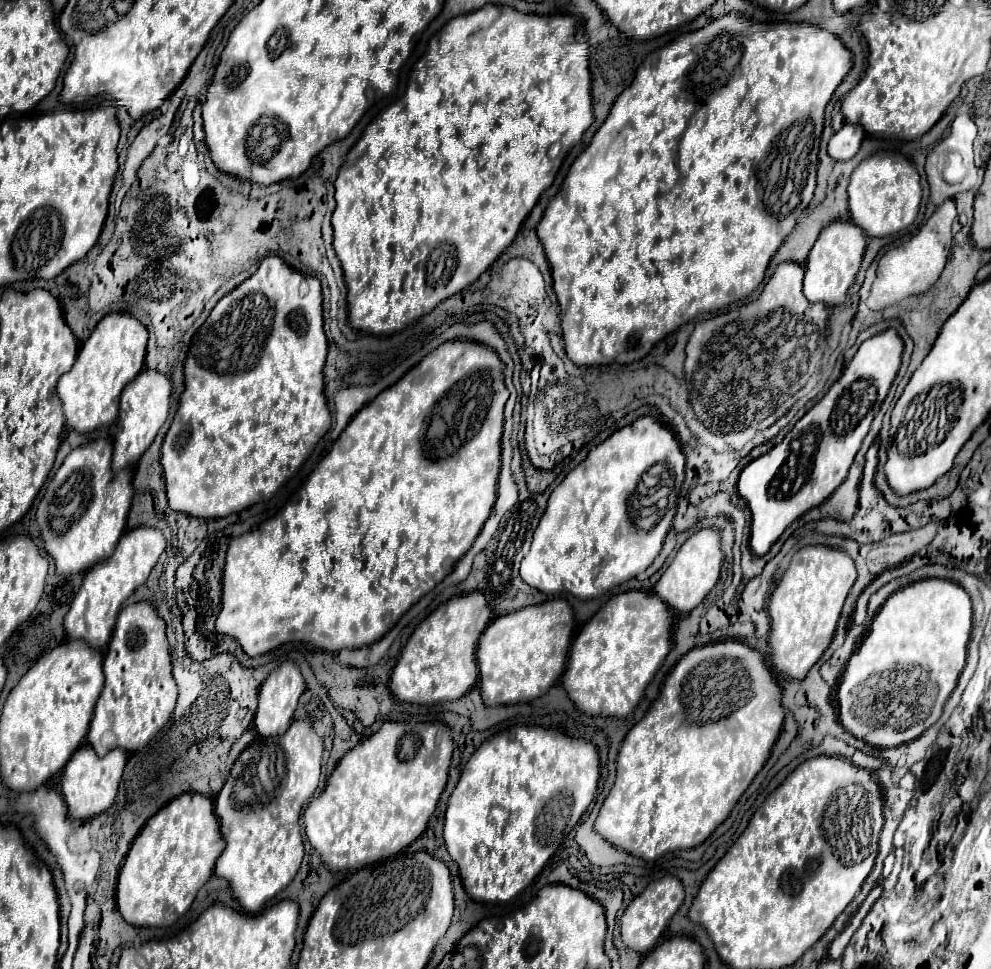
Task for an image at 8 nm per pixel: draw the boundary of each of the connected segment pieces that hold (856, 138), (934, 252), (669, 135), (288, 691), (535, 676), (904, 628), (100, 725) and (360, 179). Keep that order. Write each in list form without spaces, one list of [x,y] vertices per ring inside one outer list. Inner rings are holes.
[[[844,125],[838,133],[832,135],[828,141],[828,155],[834,161],[848,161],[856,155],[860,149],[860,143],[864,139],[864,129],[860,125]]]
[[[946,199],[928,219],[926,225],[922,225],[915,235],[908,241],[892,246],[882,255],[882,259],[878,261],[878,269],[876,269],[876,281],[872,283],[870,295],[866,299],[866,305],[872,311],[882,311],[910,295],[920,295],[924,291],[928,291],[940,277],[948,253],[952,249],[952,223],[956,219],[956,205],[952,199]]]
[[[728,13],[698,31],[684,33],[678,41],[650,53],[644,59],[636,79],[614,101],[610,115],[596,131],[590,145],[572,163],[560,193],[550,201],[538,223],[538,239],[544,245],[544,253],[552,269],[554,293],[560,303],[564,349],[576,365],[590,367],[638,361],[646,357],[658,341],[692,321],[696,315],[746,299],[762,283],[772,255],[778,251],[788,233],[792,233],[798,215],[812,201],[824,109],[850,69],[852,53],[830,31],[810,23],[752,25],[738,13]]]
[[[294,661],[282,663],[260,685],[258,709],[254,715],[254,727],[262,737],[282,735],[290,723],[294,709],[306,685],[300,667]]]
[[[550,599],[540,605],[494,617],[482,631],[476,651],[482,701],[486,705],[508,705],[528,703],[544,695],[564,671],[572,635],[574,617],[566,599]]]
[[[924,579],[892,593],[880,607],[870,631],[848,659],[838,685],[838,719],[846,731],[874,747],[898,747],[920,737],[924,729],[938,721],[942,707],[956,687],[966,663],[966,647],[972,627],[970,595],[954,581]]]
[[[142,601],[142,603],[126,605],[120,611],[112,641],[104,657],[104,675],[106,675],[106,681],[104,681],[104,689],[94,709],[94,717],[92,717],[90,731],[88,731],[88,743],[98,753],[98,757],[104,757],[110,749],[116,749],[116,747],[128,753],[144,749],[148,741],[172,719],[176,697],[178,697],[178,687],[172,677],[170,651],[168,651],[168,641],[166,641],[166,625],[150,603]]]
[[[486,5],[486,7],[478,9],[478,11],[472,11],[472,13],[466,13],[466,15],[460,15],[460,17],[454,17],[452,21],[448,21],[448,23],[442,27],[442,31],[440,31],[438,35],[432,37],[426,55],[416,63],[416,67],[414,67],[414,71],[412,71],[412,75],[410,75],[410,83],[408,83],[406,93],[404,93],[396,103],[392,103],[392,105],[390,105],[390,107],[374,121],[374,127],[372,127],[372,123],[366,127],[366,131],[364,131],[364,135],[360,137],[360,141],[358,141],[358,143],[350,149],[350,153],[346,155],[346,161],[344,161],[340,173],[338,173],[338,179],[336,179],[336,209],[334,209],[334,215],[332,215],[332,227],[334,227],[334,251],[336,251],[336,255],[338,255],[338,259],[340,259],[342,269],[344,269],[344,275],[346,275],[346,287],[348,287],[348,299],[346,299],[346,301],[348,301],[348,323],[350,323],[350,327],[352,327],[352,329],[360,329],[360,331],[368,331],[368,333],[374,333],[374,335],[388,335],[388,333],[394,333],[394,331],[402,329],[406,323],[410,323],[410,321],[414,321],[414,319],[420,319],[420,317],[424,317],[426,313],[430,313],[440,301],[452,297],[454,293],[462,291],[464,287],[472,285],[472,283],[474,283],[474,281],[476,281],[476,279],[478,279],[478,277],[480,277],[480,275],[482,275],[482,273],[484,273],[484,271],[500,257],[500,255],[502,255],[502,251],[514,241],[514,237],[516,237],[516,233],[518,233],[522,221],[524,221],[526,215],[532,211],[532,207],[536,205],[538,197],[552,185],[552,181],[554,181],[554,177],[556,177],[556,173],[558,173],[558,169],[560,169],[562,159],[564,159],[566,153],[582,139],[584,131],[592,125],[592,121],[594,121],[594,115],[592,115],[592,97],[590,97],[588,41],[586,41],[586,37],[584,37],[584,29],[582,29],[580,19],[576,19],[576,17],[572,17],[572,15],[528,15],[528,13],[520,13],[520,11],[512,9],[512,7]],[[550,147],[560,147],[560,151],[558,151],[556,157],[548,157]],[[442,243],[448,243],[448,245],[454,247],[454,253],[456,253],[456,267],[454,267],[450,279],[440,279],[440,273],[438,273],[438,283],[434,283],[432,277],[430,277],[430,273],[428,273],[428,257],[430,257],[430,253],[432,253],[434,249],[438,249]]]

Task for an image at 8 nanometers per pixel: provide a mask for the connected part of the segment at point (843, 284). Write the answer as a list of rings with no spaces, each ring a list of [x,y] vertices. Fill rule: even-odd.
[[[834,221],[820,233],[818,241],[810,249],[808,261],[806,261],[806,275],[804,275],[804,295],[812,303],[824,303],[828,307],[840,305],[846,299],[848,287],[854,283],[856,273],[862,263],[866,247],[866,237],[860,227],[856,227],[850,221]]]

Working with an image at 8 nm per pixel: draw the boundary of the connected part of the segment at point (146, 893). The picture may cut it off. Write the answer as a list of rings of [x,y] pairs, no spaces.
[[[184,793],[148,819],[134,839],[116,885],[116,907],[134,927],[170,927],[184,915],[200,887],[214,873],[212,867],[224,849],[220,827],[212,811],[212,799],[200,793]]]

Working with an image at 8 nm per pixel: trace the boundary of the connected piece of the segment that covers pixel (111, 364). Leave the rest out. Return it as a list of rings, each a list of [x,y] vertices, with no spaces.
[[[110,313],[96,325],[82,345],[76,363],[58,379],[56,387],[64,405],[66,421],[76,433],[90,433],[116,421],[122,389],[144,369],[146,341],[146,327],[128,313]]]

